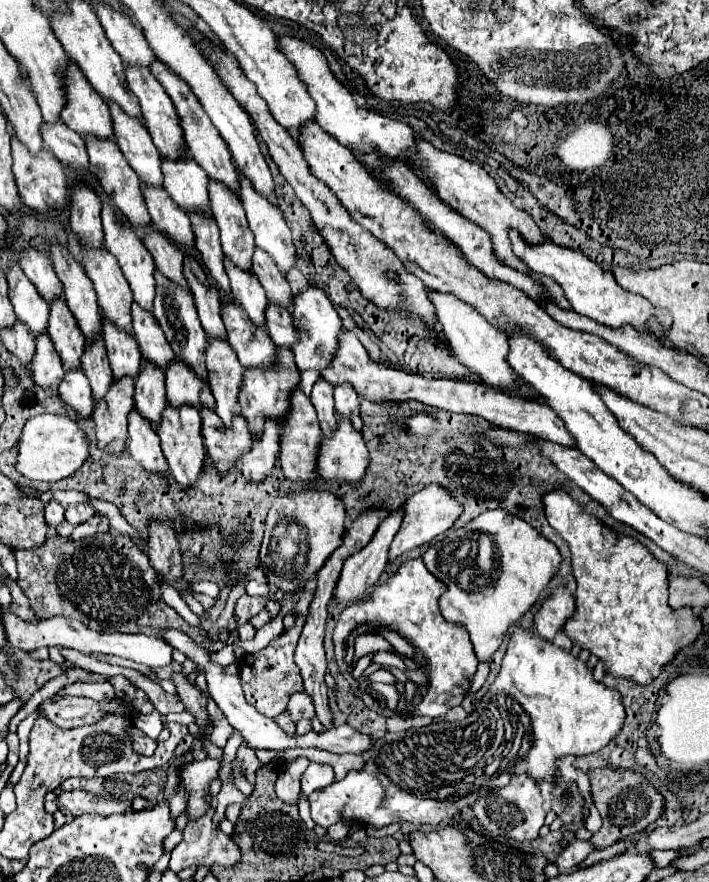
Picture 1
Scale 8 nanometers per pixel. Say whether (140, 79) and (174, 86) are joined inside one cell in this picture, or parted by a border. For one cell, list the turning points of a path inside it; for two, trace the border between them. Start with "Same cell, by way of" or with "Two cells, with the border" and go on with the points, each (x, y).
Two cells, with the border (149, 67), (150, 73), (153, 73), (153, 76), (163, 85), (170, 101), (173, 101), (173, 106), (182, 128), (182, 137), (184, 138), (187, 152)

